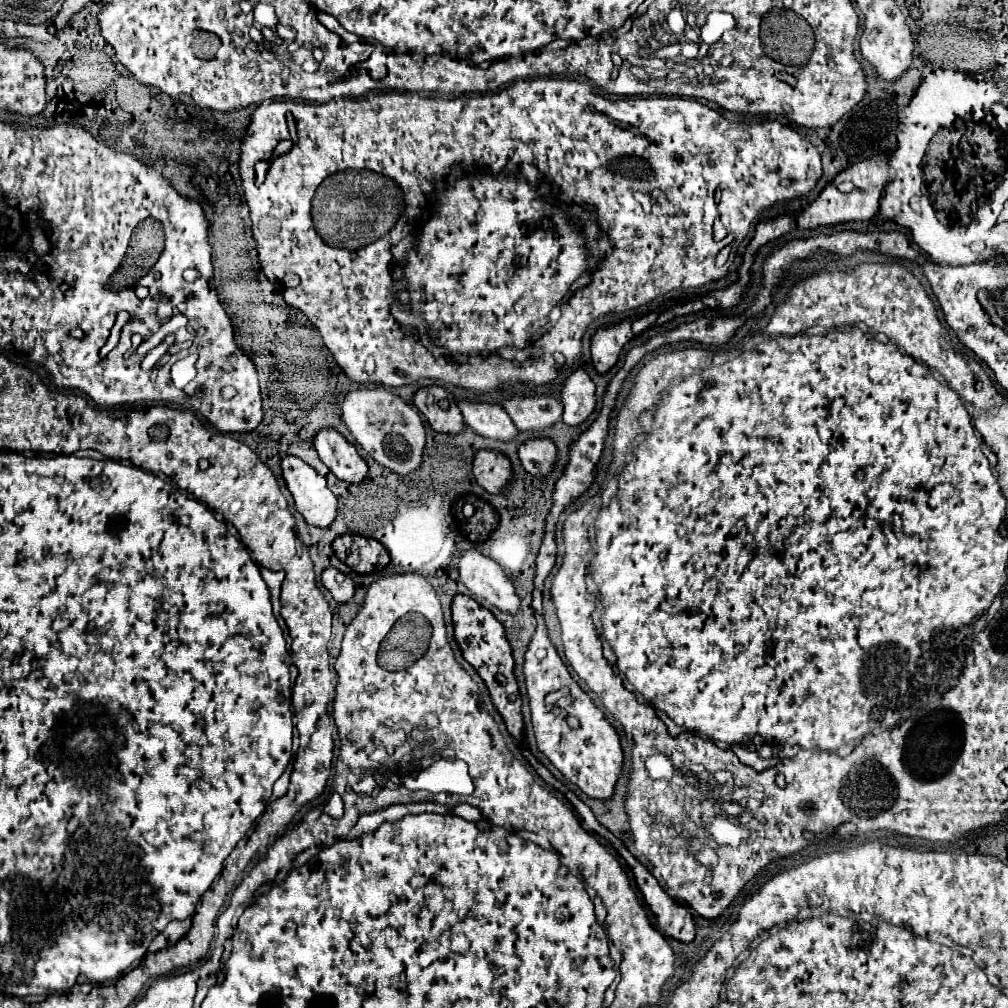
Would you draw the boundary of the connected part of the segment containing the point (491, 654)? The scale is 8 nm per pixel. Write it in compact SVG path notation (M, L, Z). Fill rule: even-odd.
M455 595L453 599L453 625L455 625L455 639L461 647L461 653L465 661L479 673L483 683L487 685L491 693L491 701L495 709L501 713L505 719L507 731L515 737L523 737L523 717L521 717L521 695L519 695L519 685L513 673L515 661L511 655L511 645L505 637L503 625L493 617L493 613L485 607L481 607L475 599L467 595Z

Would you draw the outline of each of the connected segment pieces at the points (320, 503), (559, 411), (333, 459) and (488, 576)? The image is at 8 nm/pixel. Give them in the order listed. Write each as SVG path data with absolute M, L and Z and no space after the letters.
M287 455L281 461L283 479L293 495L295 509L313 527L329 527L337 515L337 499L329 491L325 477L301 459Z
M547 395L511 397L503 403L503 407L513 419L515 427L525 433L539 433L555 425L563 415L563 405Z
M321 429L315 437L315 449L329 471L345 483L361 483L367 477L367 463L359 457L355 445L351 445L335 429Z
M469 549L461 555L459 573L461 581L471 593L487 599L499 611L509 615L519 611L521 603L515 587L493 559L481 555L477 549Z

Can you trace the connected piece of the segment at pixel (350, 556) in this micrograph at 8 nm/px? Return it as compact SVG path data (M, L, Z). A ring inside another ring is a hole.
M341 535L333 541L333 549L347 567L361 575L381 571L389 565L389 553L375 539L361 535Z

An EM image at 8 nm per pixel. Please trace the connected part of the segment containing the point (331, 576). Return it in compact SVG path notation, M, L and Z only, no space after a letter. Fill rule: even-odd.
M327 567L323 571L323 577L321 577L323 585L329 589L329 593L333 595L333 599L337 603L347 603L353 593L355 593L355 585L353 585L353 579L345 573L341 573L339 569L335 567Z

